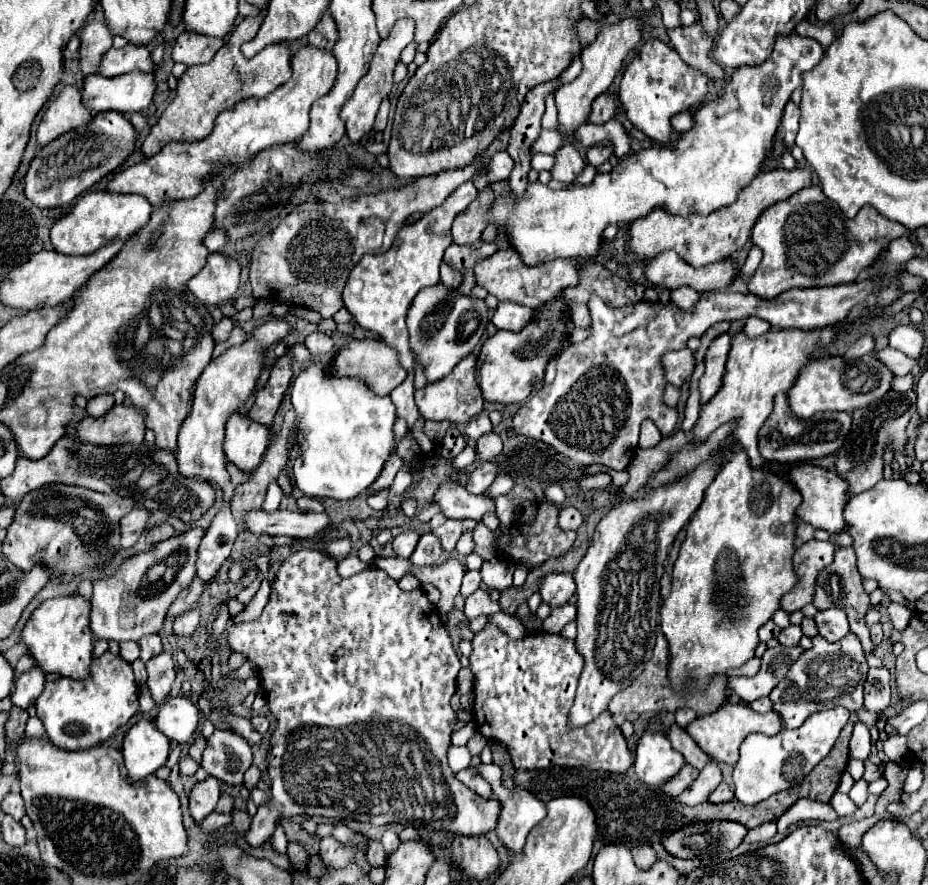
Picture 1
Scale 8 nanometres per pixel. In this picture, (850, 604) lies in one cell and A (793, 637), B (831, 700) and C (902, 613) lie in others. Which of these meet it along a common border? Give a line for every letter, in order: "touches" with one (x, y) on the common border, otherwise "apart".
A: apart
B: touches (858, 639)
C: apart

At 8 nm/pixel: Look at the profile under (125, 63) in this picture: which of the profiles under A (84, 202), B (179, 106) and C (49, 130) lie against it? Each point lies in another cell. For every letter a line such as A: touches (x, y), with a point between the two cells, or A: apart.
A: apart
B: apart
C: apart

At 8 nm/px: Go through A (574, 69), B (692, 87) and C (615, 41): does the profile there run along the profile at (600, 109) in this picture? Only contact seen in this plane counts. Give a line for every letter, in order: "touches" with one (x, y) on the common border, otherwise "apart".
A: apart
B: touches (618, 101)
C: touches (592, 104)

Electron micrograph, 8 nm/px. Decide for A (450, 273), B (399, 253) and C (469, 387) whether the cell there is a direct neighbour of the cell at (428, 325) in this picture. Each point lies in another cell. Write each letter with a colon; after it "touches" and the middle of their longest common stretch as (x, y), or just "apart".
A: touches (447, 283)
B: touches (407, 313)
C: touches (452, 368)

